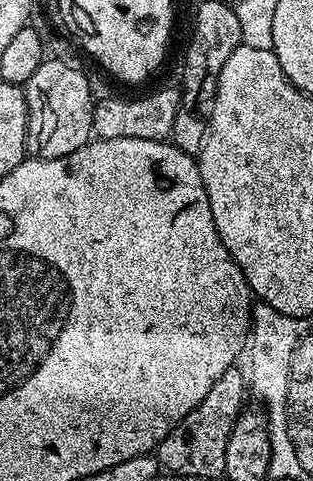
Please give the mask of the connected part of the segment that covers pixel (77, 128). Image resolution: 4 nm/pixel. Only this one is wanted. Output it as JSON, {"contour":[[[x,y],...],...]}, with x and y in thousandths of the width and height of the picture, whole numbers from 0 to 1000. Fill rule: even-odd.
{"contour":[[[153,119],[118,150],[93,158],[80,173],[86,198],[86,318],[102,328],[192,328],[220,324],[220,316],[246,316],[246,308],[275,304],[294,293],[297,225],[307,206],[291,204],[291,170],[240,137],[198,129],[188,121]]]}

